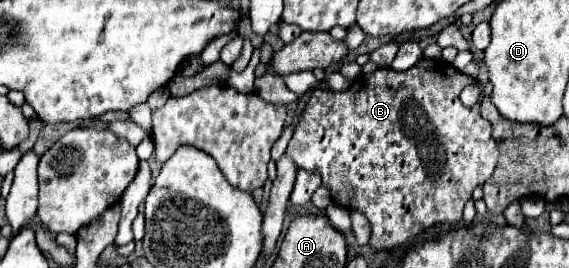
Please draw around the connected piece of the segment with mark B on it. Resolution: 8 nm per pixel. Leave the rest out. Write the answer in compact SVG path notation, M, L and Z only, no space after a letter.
M422 59L418 61L412 69L408 71L394 71L390 67L382 67L374 73L368 75L358 75L352 83L352 87L348 91L336 93L336 91L324 91L320 87L314 87L310 91L306 109L302 113L302 119L298 121L294 135L290 139L290 145L286 149L286 153L296 161L296 165L300 169L306 169L310 173L320 173L322 175L322 185L326 185L334 197L334 201L346 209L356 209L362 211L370 225L372 225L372 237L370 237L370 247L374 249L394 249L410 239L414 239L418 233L422 233L424 229L430 229L434 225L458 225L458 221L462 221L462 211L466 201L472 197L474 187L484 185L484 181L494 173L496 161L498 161L498 147L496 141L492 139L492 125L480 117L480 107L464 107L460 101L460 93L466 85L476 83L472 77L460 73L458 69L454 69L450 63L442 61L442 59Z

